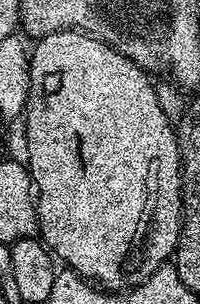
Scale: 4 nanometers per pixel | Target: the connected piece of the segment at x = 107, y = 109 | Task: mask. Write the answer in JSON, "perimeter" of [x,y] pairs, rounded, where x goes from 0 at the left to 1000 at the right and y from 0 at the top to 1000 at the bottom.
{"perimeter":[[[285,99],[255,112],[220,115],[215,125],[185,128],[165,141],[150,174],[150,211],[155,211],[155,296],[150,313],[135,322],[130,359],[120,365],[120,398],[130,395],[130,520],[125,530],[140,536],[140,556],[150,563],[150,595],[165,622],[180,628],[180,674],[190,684],[190,750],[200,760],[205,793],[230,799],[230,819],[270,839],[275,852],[295,865],[325,868],[345,885],[375,888],[410,914],[430,918],[435,928],[505,947],[520,938],[520,921],[580,921],[580,901],[570,888],[590,882],[600,855],[620,849],[620,829],[640,822],[650,796],[710,763],[710,737],[750,724],[750,704],[780,704],[780,757],[770,757],[770,776],[750,783],[750,816],[740,816],[740,868],[780,878],[780,862],[800,865],[805,875],[835,872],[865,852],[885,816],[890,816],[890,780],[900,776],[900,750],[910,747],[910,503],[890,484],[890,434],[875,405],[840,395],[840,382],[820,382],[815,359],[800,355],[800,329],[780,322],[780,303],[770,299],[780,270],[735,234],[700,227],[660,197],[640,197],[640,184],[620,184],[600,171],[555,158],[535,138],[510,138],[490,125],[465,125],[450,112],[420,112],[400,99]]]}

